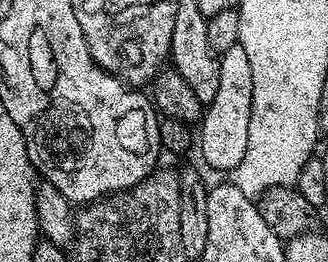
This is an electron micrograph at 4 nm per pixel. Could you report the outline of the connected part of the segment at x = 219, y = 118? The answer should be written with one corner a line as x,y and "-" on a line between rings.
241,44
220,54
220,58
219,92
211,99
199,122
199,149
201,145
201,157
211,168
231,171
239,167
243,155
247,155
247,127
251,123
253,98
251,59
247,59
247,51
243,51

